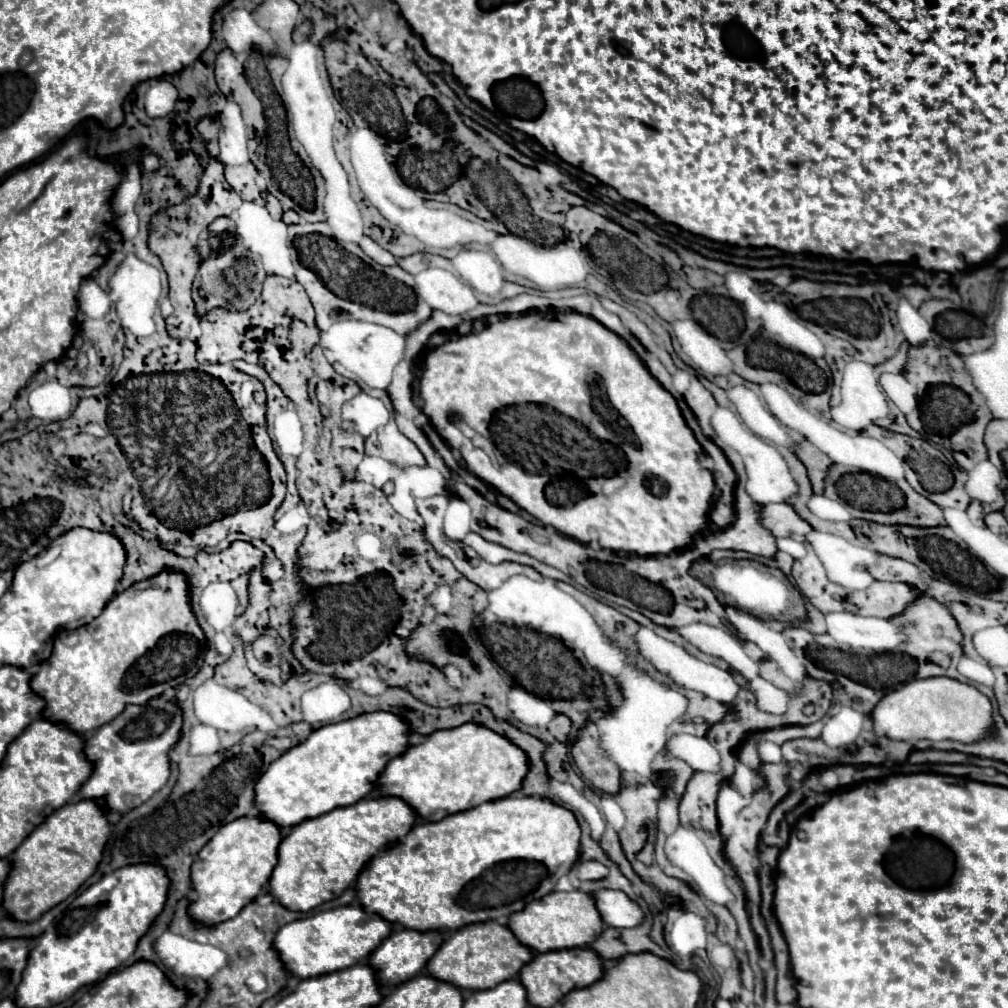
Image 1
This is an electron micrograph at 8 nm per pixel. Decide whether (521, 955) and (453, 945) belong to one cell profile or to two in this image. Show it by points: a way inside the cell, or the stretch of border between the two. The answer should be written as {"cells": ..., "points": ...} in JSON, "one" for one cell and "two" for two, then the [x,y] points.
{"cells":"one","points":[[463,938]]}

